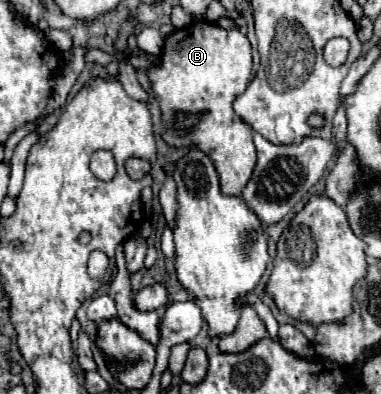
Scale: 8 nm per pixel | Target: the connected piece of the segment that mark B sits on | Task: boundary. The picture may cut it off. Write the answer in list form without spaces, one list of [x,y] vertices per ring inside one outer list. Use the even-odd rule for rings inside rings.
[[[204,20],[194,22],[194,30],[184,28],[184,30],[176,30],[174,34],[170,34],[166,38],[166,46],[160,56],[160,66],[158,68],[150,66],[150,74],[148,74],[154,94],[160,98],[162,118],[166,124],[164,140],[172,146],[196,144],[200,150],[208,152],[208,156],[214,162],[216,172],[220,176],[220,190],[224,196],[238,196],[242,192],[244,184],[250,180],[252,168],[256,166],[256,148],[252,142],[252,128],[244,120],[240,120],[232,110],[234,98],[246,90],[250,76],[252,76],[252,46],[250,46],[248,38],[240,30],[224,30],[224,28],[204,22]],[[178,112],[184,112],[184,114],[200,112],[202,114],[202,118],[196,122],[192,132],[186,136],[178,136],[178,132],[176,132],[176,114]]]

